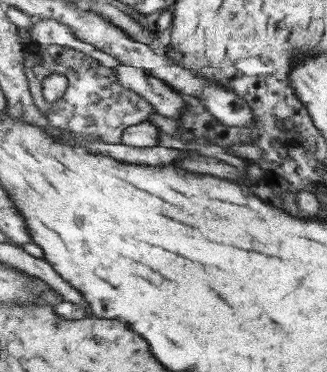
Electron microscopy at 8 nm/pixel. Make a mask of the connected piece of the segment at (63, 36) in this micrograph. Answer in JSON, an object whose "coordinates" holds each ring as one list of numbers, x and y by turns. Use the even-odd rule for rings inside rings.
{"coordinates":[[38,17,31,27,25,29,30,33,33,42,43,45,57,44,75,49,85,53,85,55,89,55,89,57,93,57,95,61,99,61,103,67,109,67,109,69,122,65,115,56,111,56,105,51,97,49,92,44,77,38,66,24,60,23,55,19]]}

